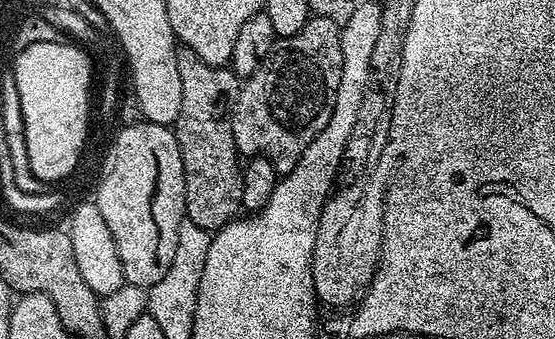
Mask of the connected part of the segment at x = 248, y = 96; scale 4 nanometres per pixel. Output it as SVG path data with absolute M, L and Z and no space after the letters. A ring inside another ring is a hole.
M312 16L297 32L276 41L275 47L261 60L257 72L253 72L240 85L235 107L231 110L233 140L240 155L267 158L282 176L297 165L305 148L329 124L333 116L333 104L337 100L337 84L341 84L341 36L340 27L333 20Z

